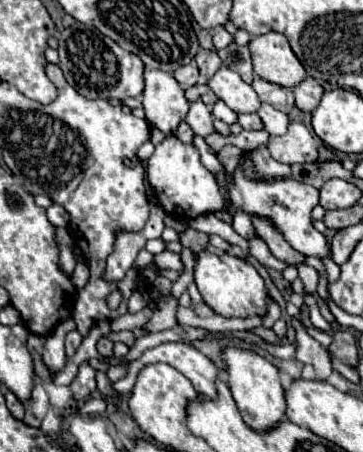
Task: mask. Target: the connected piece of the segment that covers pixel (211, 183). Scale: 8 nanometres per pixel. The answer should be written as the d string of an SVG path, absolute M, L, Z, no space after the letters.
M168 135L160 145L156 145L154 155L148 159L146 177L150 187L156 191L162 209L176 219L190 221L200 215L224 209L224 199L218 193L218 183L214 175L202 165L198 149L192 143L182 143L176 135Z

